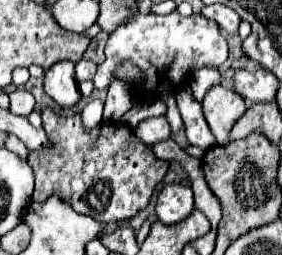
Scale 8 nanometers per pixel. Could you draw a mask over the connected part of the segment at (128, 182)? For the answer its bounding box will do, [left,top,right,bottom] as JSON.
[28,109,170,223]

